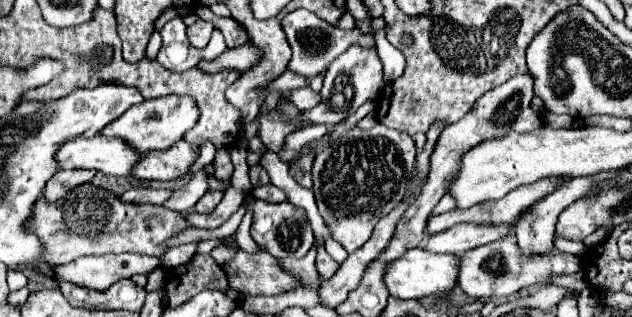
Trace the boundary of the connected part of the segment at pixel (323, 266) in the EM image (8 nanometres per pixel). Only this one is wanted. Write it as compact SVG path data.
M320 240L320 248L318 248L318 258L316 258L316 268L318 268L318 274L320 274L320 280L326 282L330 280L330 276L334 276L334 272L338 270L338 262L334 262L322 248L322 240Z

